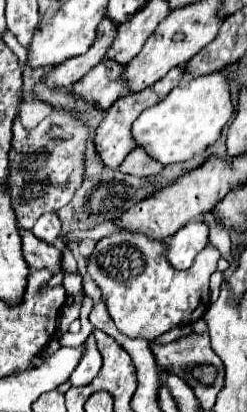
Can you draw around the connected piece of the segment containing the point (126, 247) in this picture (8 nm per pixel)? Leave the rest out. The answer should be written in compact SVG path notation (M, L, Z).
M115 232L109 238L103 238L95 246L95 250L89 258L87 272L101 288L113 322L129 338L145 338L151 342L179 324L193 324L209 308L209 276L217 270L219 250L211 244L205 246L205 250L201 250L201 254L197 254L197 258L189 270L173 270L165 258L165 250L167 250L165 242L153 242L143 234Z

